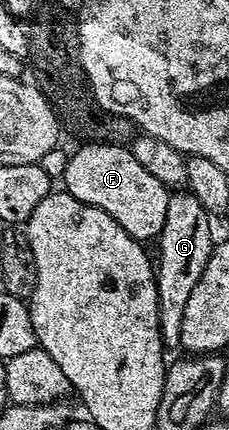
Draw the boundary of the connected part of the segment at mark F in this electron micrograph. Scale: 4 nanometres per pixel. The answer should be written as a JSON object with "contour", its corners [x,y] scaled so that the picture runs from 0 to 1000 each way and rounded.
{"contour":[[[380,330],[345,342],[341,351],[306,358],[297,391],[262,419],[266,430],[288,430],[275,433],[284,449],[367,474],[472,493],[472,502],[489,502],[489,512],[507,512],[507,521],[524,521],[524,530],[559,540],[559,549],[603,556],[607,563],[638,567],[651,565],[651,553],[655,560],[686,556],[694,540],[716,530],[716,500],[734,493],[734,465],[747,456],[734,435],[699,428],[699,419],[681,419],[664,400],[624,391],[555,342],[493,340],[467,330]]]}

